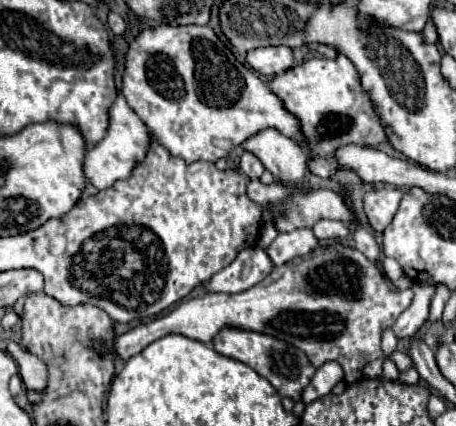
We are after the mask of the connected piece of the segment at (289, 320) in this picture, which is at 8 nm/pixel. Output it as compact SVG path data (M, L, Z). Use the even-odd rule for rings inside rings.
M331 242L317 246L303 258L275 266L263 282L245 292L217 292L182 300L147 324L117 336L113 352L129 360L167 334L181 334L211 344L219 330L231 326L275 336L303 350L315 368L335 360L345 370L345 382L351 384L363 378L361 370L367 362L381 358L381 332L393 326L407 306L411 306L411 288L401 290L401 294L391 292L375 262L351 246Z

